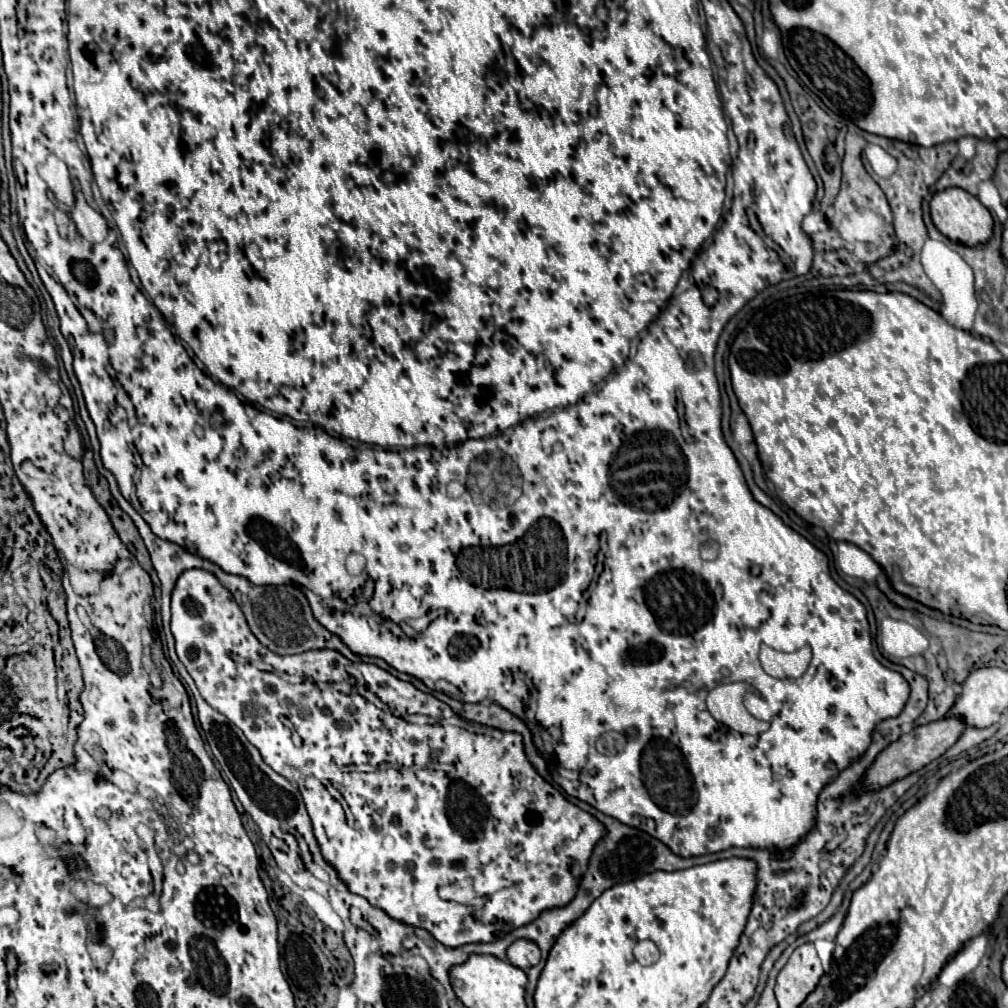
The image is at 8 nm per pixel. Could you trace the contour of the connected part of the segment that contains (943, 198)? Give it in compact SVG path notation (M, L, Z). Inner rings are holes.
M948 187L944 191L938 191L932 195L930 201L930 215L934 225L942 235L946 235L950 241L958 241L964 245L980 245L986 243L992 237L992 215L990 211L968 191L960 187Z

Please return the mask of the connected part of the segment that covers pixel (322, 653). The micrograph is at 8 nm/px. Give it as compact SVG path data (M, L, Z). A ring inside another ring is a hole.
M190 569L184 571L184 575L176 581L174 593L172 593L172 635L176 639L176 653L180 661L186 665L188 673L196 681L196 687L204 701L226 715L238 729L244 731L248 741L258 747L262 759L280 775L286 779L294 779L300 785L300 793L306 803L306 811L312 819L314 825L314 835L320 843L324 859L338 871L338 877L350 887L352 893L358 893L366 897L372 905L384 909L390 917L428 929L442 945L446 947L460 947L466 943L488 943L498 939L506 929L512 931L516 927L528 925L532 919L536 919L542 911L552 909L552 907L562 907L570 903L576 895L580 875L584 875L588 857L594 849L594 845L606 835L604 825L592 817L590 813L582 811L574 803L566 801L560 791L556 791L550 783L546 783L532 763L526 759L524 745L522 745L522 735L510 733L510 731L500 731L500 729L490 729L478 723L468 723L460 715L456 715L446 703L438 701L434 695L426 695L420 689L416 689L412 683L400 681L388 671L370 665L370 663L352 663L344 655L332 649L320 649L320 651L306 651L300 655L276 655L268 651L250 631L244 613L240 611L238 603L232 599L232 593L210 573L204 569ZM320 777L328 777L332 785L342 793L342 797L348 801L356 823L350 827L346 823L346 815L342 805L328 793L328 789L322 785ZM456 879L474 879L474 891L478 897L486 897L486 905L482 907L480 921L474 921L472 909L464 907L456 901L442 901L438 897L438 887L448 885Z

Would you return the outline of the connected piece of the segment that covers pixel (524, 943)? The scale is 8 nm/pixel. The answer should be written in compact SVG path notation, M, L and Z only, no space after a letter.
M516 939L508 947L506 955L508 955L508 961L520 969L528 969L540 961L540 949L536 947L536 943L528 939Z

